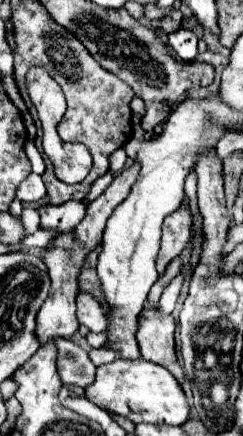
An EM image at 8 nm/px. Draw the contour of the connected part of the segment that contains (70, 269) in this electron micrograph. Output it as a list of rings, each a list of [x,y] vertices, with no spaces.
[[[135,161],[129,169],[123,169],[121,173],[117,173],[113,183],[105,189],[105,193],[101,197],[97,197],[89,205],[89,211],[87,211],[85,219],[77,225],[77,235],[73,239],[61,239],[61,243],[51,243],[45,249],[43,259],[45,259],[45,265],[49,269],[51,291],[49,291],[49,297],[45,299],[43,307],[37,313],[37,339],[39,339],[41,347],[47,345],[49,341],[55,341],[57,337],[71,339],[77,333],[79,321],[75,317],[75,295],[77,295],[77,273],[79,273],[79,267],[83,263],[83,257],[101,243],[101,235],[103,235],[103,229],[105,229],[105,223],[107,223],[109,215],[129,195],[131,185],[135,183],[135,179],[139,175],[139,169],[141,169],[139,161]]]

